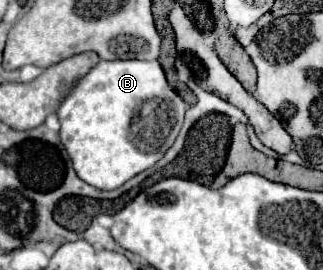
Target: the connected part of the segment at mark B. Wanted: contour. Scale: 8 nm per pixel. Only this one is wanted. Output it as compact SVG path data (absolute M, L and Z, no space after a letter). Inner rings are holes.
M100 61L62 101L58 109L60 139L72 159L76 175L96 189L110 191L150 169L164 157L182 127L186 109L188 105L170 89L158 61Z

